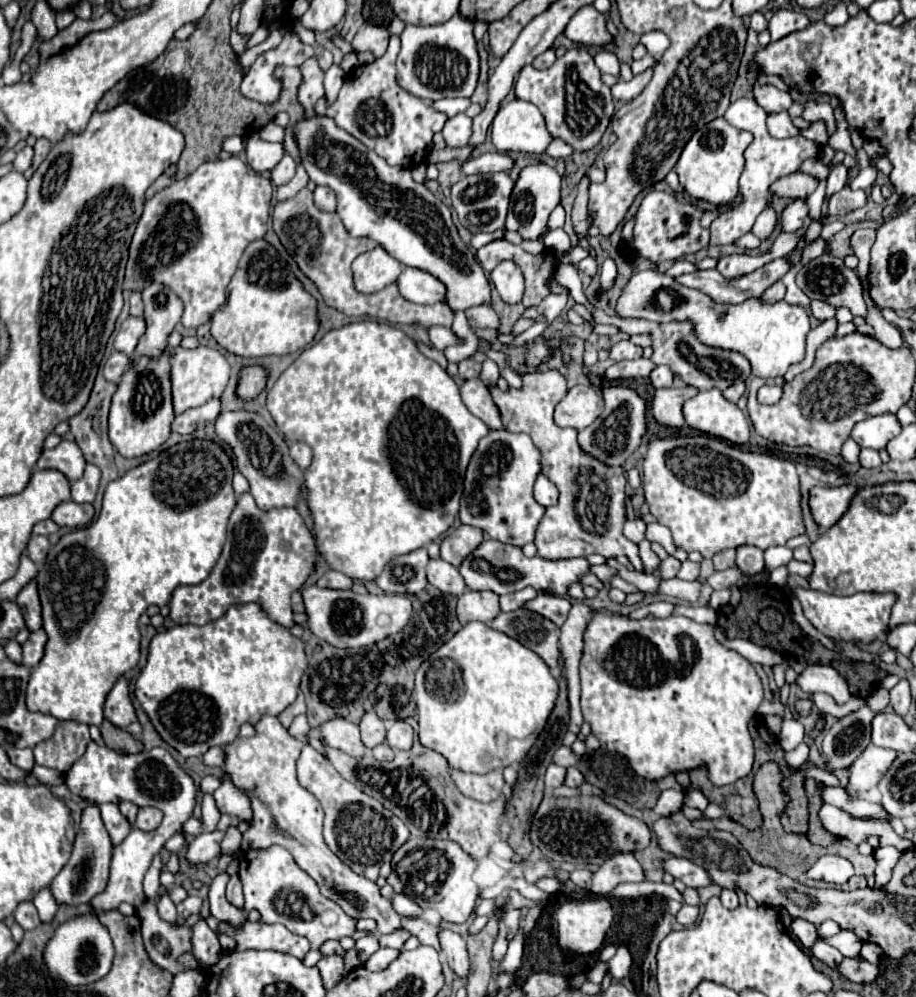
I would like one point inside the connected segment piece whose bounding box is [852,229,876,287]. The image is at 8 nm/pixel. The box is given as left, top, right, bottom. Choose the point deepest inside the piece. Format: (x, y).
(862, 240)

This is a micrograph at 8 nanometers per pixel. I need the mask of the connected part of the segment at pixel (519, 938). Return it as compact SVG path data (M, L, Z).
M518 931L516 937L509 942L504 961L498 966L493 966L493 978L496 981L496 977L501 972L508 972L515 974L516 971L522 965L523 948L526 940L526 934Z

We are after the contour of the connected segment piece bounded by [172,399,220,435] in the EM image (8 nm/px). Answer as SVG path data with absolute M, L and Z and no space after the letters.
M210 399L208 403L188 409L182 415L176 415L174 423L172 423L172 431L180 433L180 435L190 435L196 429L206 427L208 423L212 423L220 413L220 399Z

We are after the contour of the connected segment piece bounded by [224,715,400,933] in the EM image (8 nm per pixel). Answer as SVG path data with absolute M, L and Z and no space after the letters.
M266 715L262 723L254 725L256 737L242 739L238 737L234 743L226 747L228 759L224 765L224 773L228 773L236 787L252 789L252 811L254 825L244 833L242 851L250 849L266 849L270 845L286 847L296 863L318 883L322 895L336 901L348 915L362 919L372 917L378 923L378 933L394 933L400 929L400 915L392 909L390 899L380 895L380 887L366 879L364 875L356 875L350 867L346 867L324 843L322 837L322 819L324 813L320 809L318 799L300 787L296 779L296 759L302 749L302 741L290 737L288 731L280 725L278 717Z

